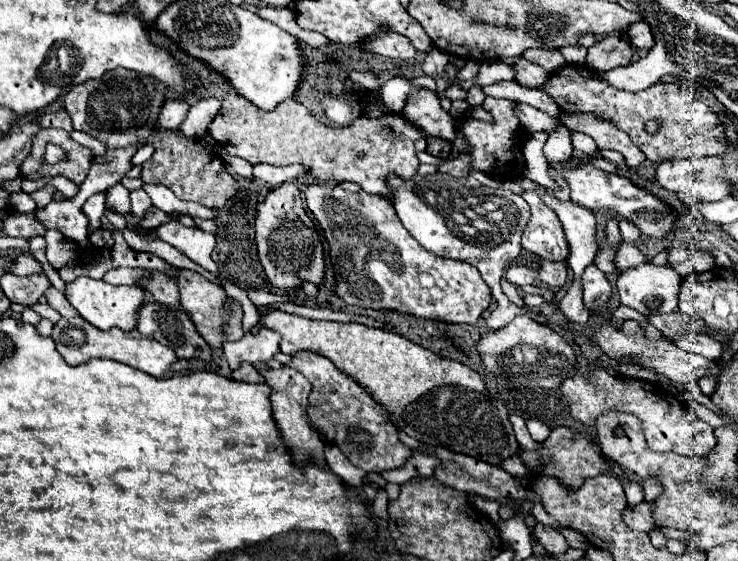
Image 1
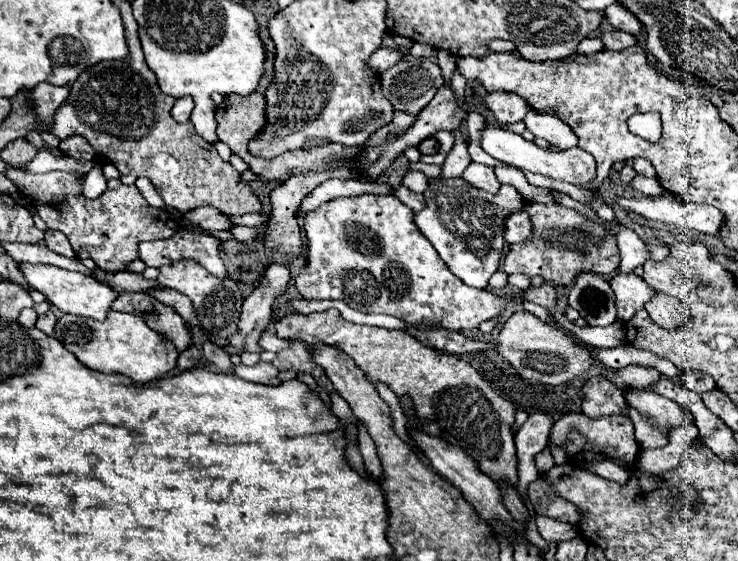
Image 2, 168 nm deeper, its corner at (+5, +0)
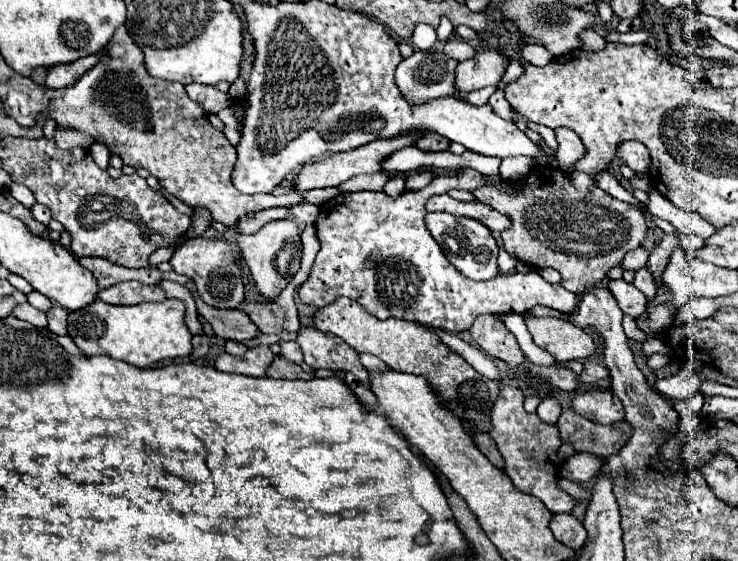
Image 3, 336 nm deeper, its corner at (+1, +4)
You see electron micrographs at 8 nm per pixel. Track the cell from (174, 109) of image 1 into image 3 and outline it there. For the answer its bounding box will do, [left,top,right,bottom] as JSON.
[186,84,230,114]

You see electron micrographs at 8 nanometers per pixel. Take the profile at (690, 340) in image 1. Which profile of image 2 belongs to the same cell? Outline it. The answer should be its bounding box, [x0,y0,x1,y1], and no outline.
[644,292,688,330]

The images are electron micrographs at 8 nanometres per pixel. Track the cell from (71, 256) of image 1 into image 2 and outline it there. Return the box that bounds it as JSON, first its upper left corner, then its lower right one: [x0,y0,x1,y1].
[44,230,74,258]

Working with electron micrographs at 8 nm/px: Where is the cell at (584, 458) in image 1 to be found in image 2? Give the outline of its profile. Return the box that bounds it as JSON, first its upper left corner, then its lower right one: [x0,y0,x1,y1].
[550,412,640,466]

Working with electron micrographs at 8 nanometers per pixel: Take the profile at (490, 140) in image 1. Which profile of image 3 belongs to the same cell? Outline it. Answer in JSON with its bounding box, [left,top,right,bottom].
[338,172,394,192]

